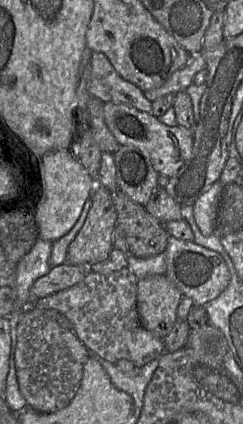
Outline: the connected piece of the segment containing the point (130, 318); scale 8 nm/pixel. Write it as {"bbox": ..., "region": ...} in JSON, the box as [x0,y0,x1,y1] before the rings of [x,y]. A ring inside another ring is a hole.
{"bbox":[31,267,165,367],"region":[[[127,267],[110,274],[88,271],[85,278],[78,284],[40,298],[33,302],[31,306],[43,310],[56,310],[64,314],[73,324],[74,334],[83,345],[104,360],[115,364],[121,359],[128,359],[141,367],[159,358],[165,352],[165,348],[163,339],[145,329],[140,322],[136,309],[138,281],[135,274]]]}

